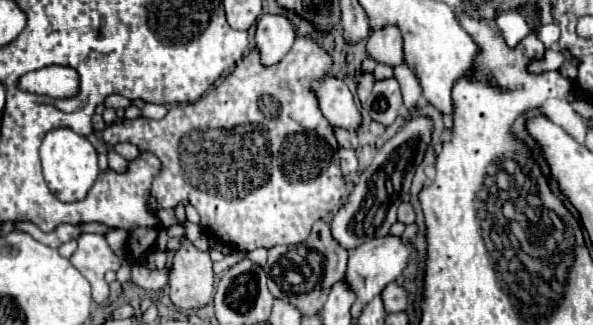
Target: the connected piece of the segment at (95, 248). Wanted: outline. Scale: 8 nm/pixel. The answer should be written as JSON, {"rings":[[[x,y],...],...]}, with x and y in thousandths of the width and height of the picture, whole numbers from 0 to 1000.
{"rings":[[[140,717],[140,723],[133,723],[130,748],[130,772],[123,778],[120,809],[153,871],[160,932],[167,945],[177,945],[180,926],[184,926],[184,877],[174,852],[177,852],[180,834],[197,834],[204,822],[204,803],[184,766],[174,723]]]}

